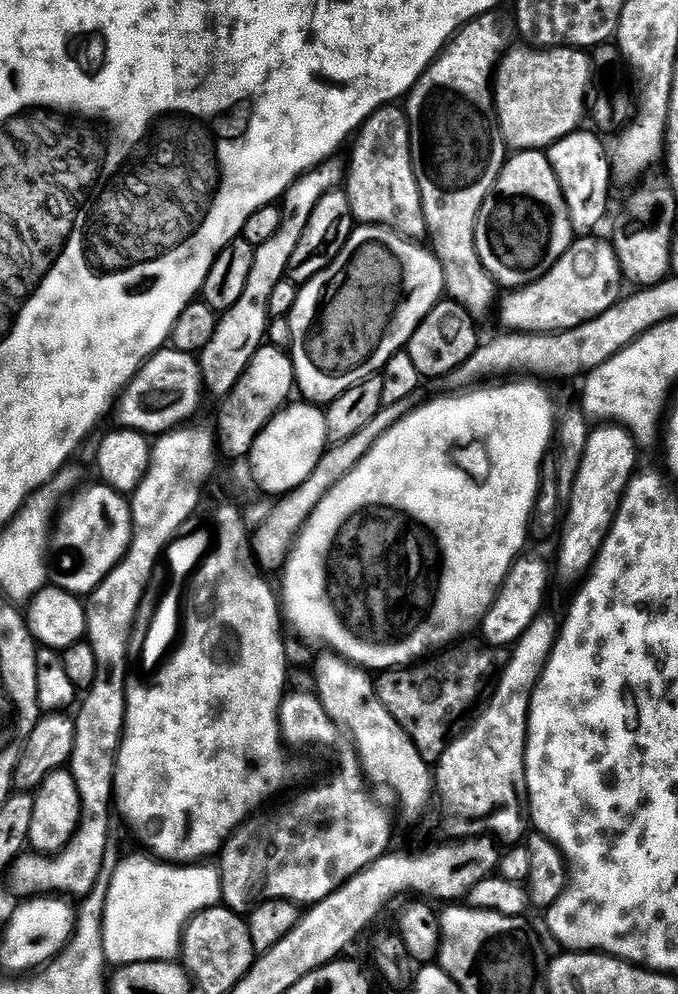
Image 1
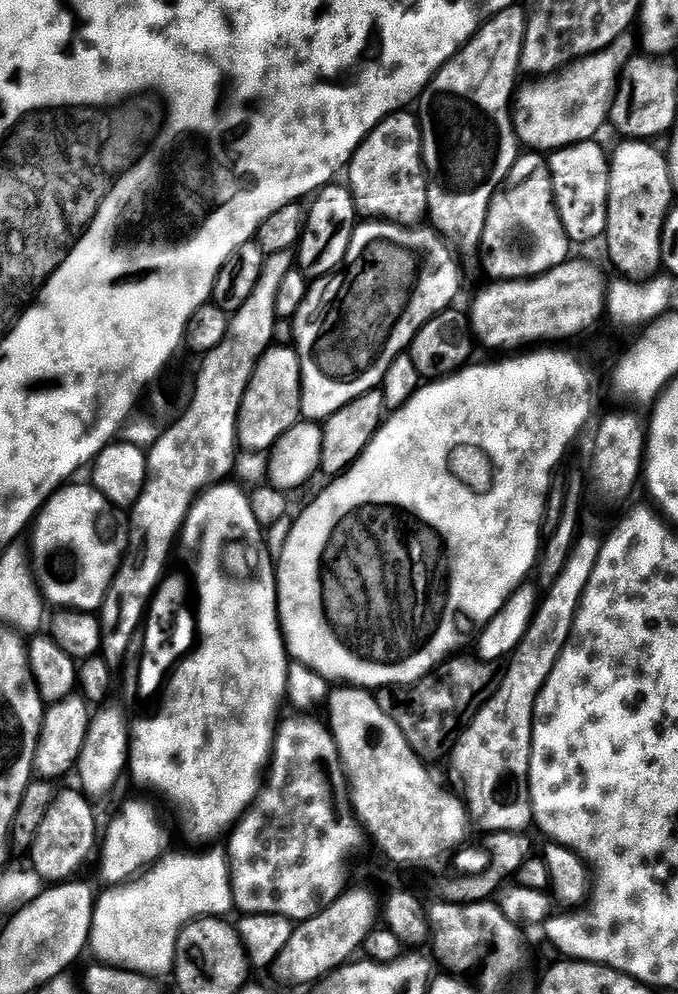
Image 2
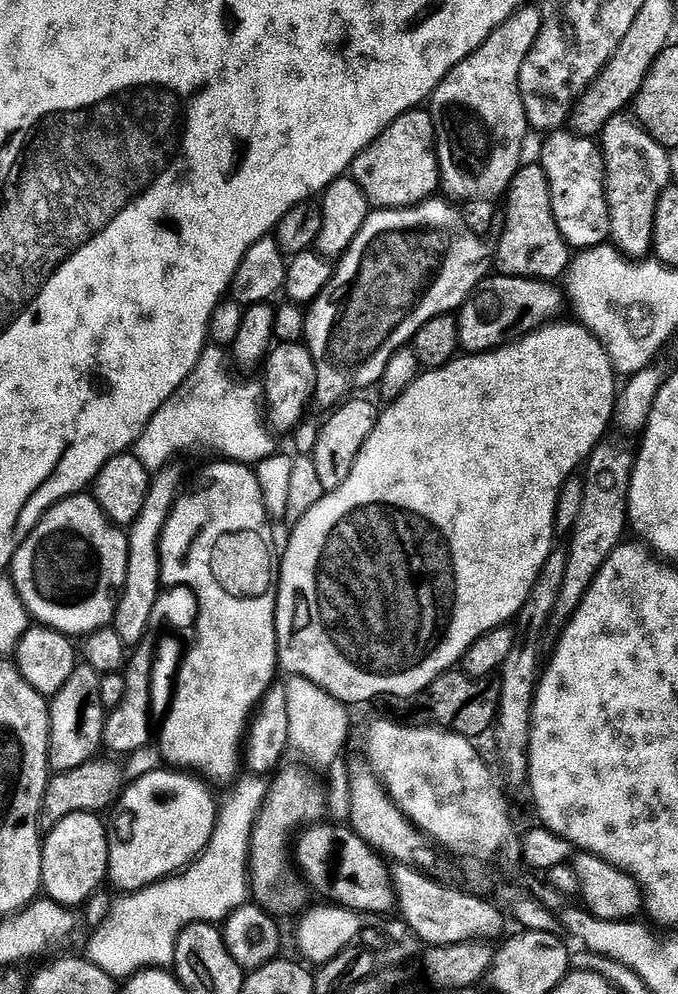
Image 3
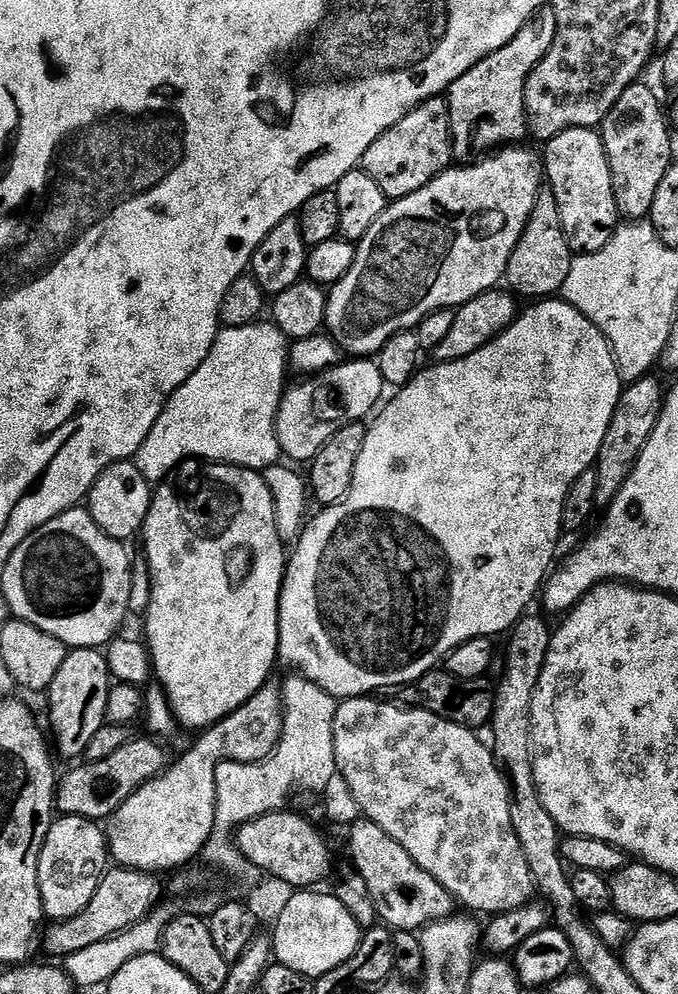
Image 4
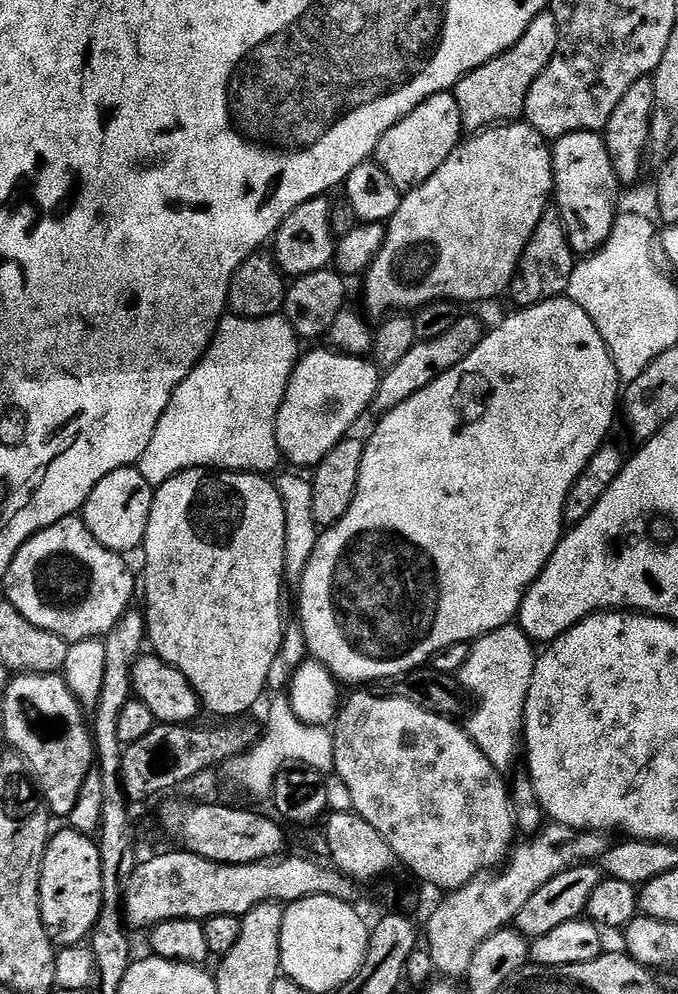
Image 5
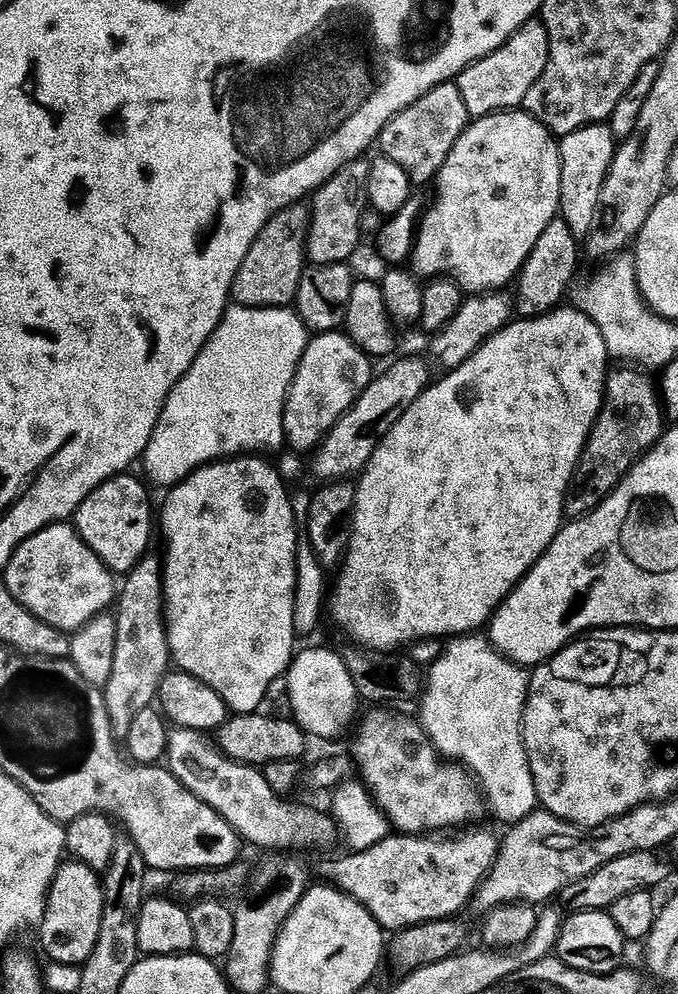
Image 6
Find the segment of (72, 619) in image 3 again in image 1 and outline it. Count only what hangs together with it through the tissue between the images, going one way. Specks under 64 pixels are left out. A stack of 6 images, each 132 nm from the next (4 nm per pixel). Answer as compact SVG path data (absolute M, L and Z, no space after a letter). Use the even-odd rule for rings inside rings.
M99 486L88 488L72 504L72 509L59 519L58 536L60 541L55 541L56 568L54 564L54 584L57 588L64 588L67 592L75 592L84 598L93 592L101 582L114 571L121 558L128 553L132 544L132 509L129 501L114 488Z

